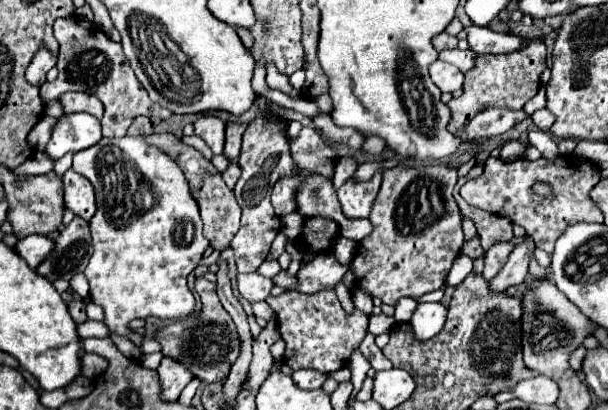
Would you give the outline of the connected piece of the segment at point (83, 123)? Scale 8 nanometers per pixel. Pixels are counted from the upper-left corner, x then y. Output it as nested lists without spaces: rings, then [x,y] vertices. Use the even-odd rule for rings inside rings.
[[[65,113],[57,119],[51,131],[49,157],[59,159],[65,153],[77,153],[95,145],[101,139],[99,119],[89,113]]]

